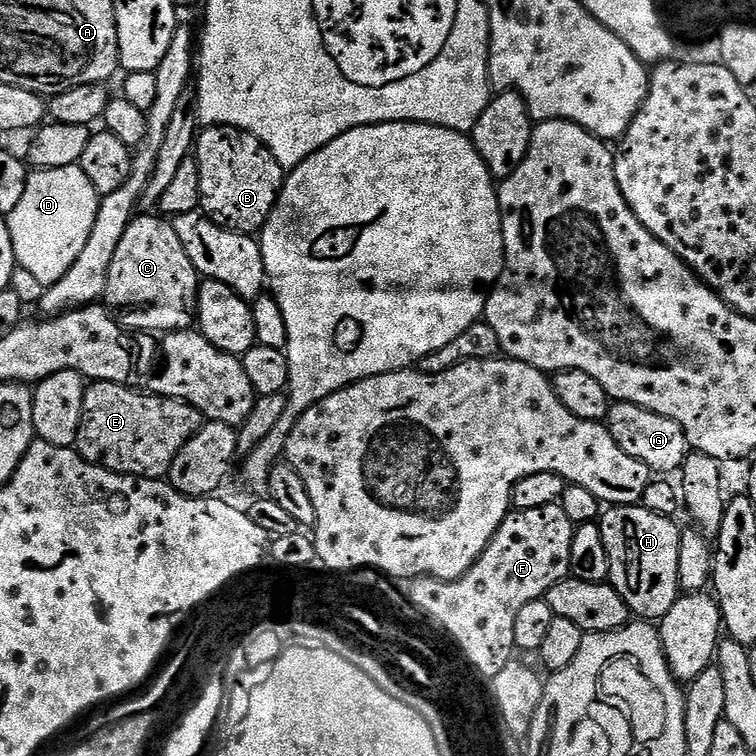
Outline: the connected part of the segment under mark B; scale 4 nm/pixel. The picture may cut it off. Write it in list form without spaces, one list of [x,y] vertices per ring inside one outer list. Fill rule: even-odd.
[[[225,124],[208,126],[197,135],[194,155],[200,175],[200,208],[208,219],[232,232],[259,233],[284,188],[286,169],[254,134]]]

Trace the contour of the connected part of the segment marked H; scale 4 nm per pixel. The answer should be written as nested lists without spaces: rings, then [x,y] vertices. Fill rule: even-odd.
[[[618,504],[615,506],[608,506],[600,513],[598,521],[600,529],[602,530],[602,542],[606,542],[606,554],[610,558],[610,570],[608,571],[608,580],[618,590],[618,594],[622,594],[622,598],[626,602],[629,613],[633,617],[639,618],[644,622],[659,622],[662,617],[670,610],[670,606],[674,606],[674,602],[680,599],[682,593],[680,590],[680,583],[678,582],[678,546],[680,545],[680,538],[682,535],[681,529],[676,529],[677,521],[670,516],[663,516],[662,514],[654,514],[650,510],[646,510],[642,506],[635,504]]]

